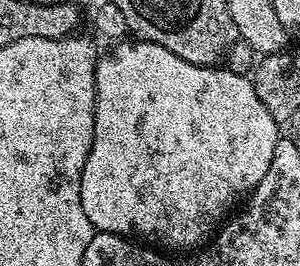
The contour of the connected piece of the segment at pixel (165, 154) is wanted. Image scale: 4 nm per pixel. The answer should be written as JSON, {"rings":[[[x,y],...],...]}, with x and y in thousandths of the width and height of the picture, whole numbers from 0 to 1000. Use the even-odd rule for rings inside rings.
{"rings":[[[480,154],[430,158],[443,162],[403,162],[393,177],[370,180],[353,222],[343,214],[323,222],[323,398],[310,410],[310,526],[270,639],[277,801],[290,801],[290,831],[303,831],[313,872],[353,868],[440,891],[447,902],[480,906],[537,936],[643,925],[653,932],[680,917],[713,880],[727,842],[827,737],[833,718],[857,707],[863,680],[877,680],[880,654],[903,628],[903,590],[917,590],[917,545],[930,519],[923,474],[903,425],[890,425],[890,395],[863,380],[863,350],[850,350],[840,293],[817,286],[813,297],[777,267],[723,267],[737,259],[710,244],[690,252],[637,244],[583,214],[583,199],[543,184],[543,169]]]}

